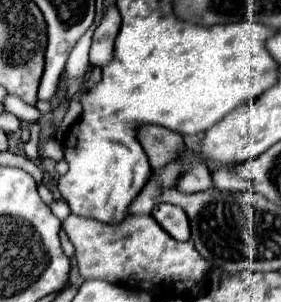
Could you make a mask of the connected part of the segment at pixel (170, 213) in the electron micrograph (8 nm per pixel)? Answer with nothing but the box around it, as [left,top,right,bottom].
[152,204,190,240]

